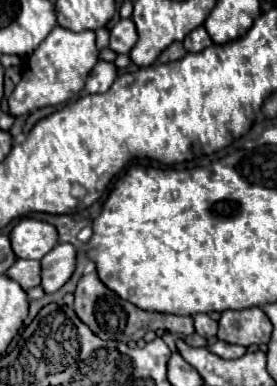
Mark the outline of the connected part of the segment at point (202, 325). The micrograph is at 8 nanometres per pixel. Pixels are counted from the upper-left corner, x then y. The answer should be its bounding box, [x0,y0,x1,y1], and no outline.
[193,314,217,340]

